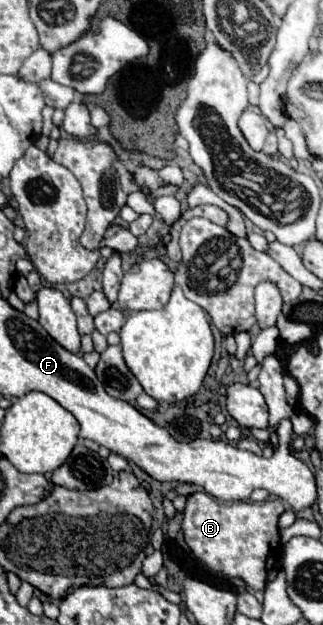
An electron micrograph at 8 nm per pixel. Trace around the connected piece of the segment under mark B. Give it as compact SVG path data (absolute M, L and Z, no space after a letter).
M193 492L187 496L183 514L185 542L207 568L227 578L241 578L253 590L265 590L269 570L281 558L277 520L285 512L281 500L267 502L229 502L221 504L207 492Z

